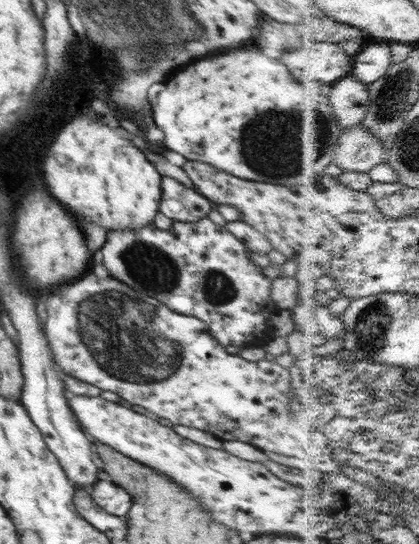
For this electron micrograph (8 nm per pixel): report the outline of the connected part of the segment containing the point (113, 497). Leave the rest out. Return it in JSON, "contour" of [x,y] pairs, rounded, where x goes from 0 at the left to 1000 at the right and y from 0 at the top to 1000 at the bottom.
{"contour":[[[253,877],[234,881],[222,892],[217,917],[253,943],[296,950],[317,921],[305,903]]]}

